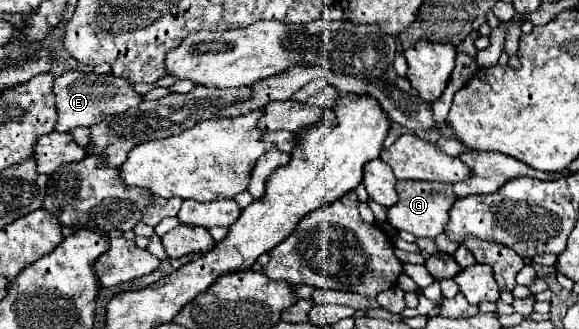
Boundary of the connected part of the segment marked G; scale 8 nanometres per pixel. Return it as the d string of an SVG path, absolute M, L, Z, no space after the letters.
M398 181L396 183L398 201L386 209L386 221L398 231L408 231L416 237L436 237L444 233L444 225L448 223L448 211L456 201L450 183L436 181Z

